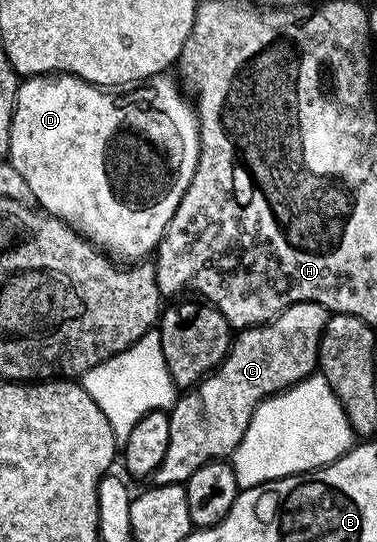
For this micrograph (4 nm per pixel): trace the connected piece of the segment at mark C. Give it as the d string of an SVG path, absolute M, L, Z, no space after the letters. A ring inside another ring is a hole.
M296 303L283 309L283 313L275 316L270 323L238 330L230 342L225 360L217 366L216 371L202 379L188 393L182 394L168 412L171 437L167 441L167 457L163 457L161 464L153 471L152 482L159 487L172 483L184 485L191 473L199 469L199 465L207 465L212 459L232 456L239 441L243 441L243 433L247 433L247 425L259 404L280 391L293 387L299 380L306 379L318 370L319 341L323 337L323 329L330 314L326 307L318 303Z

